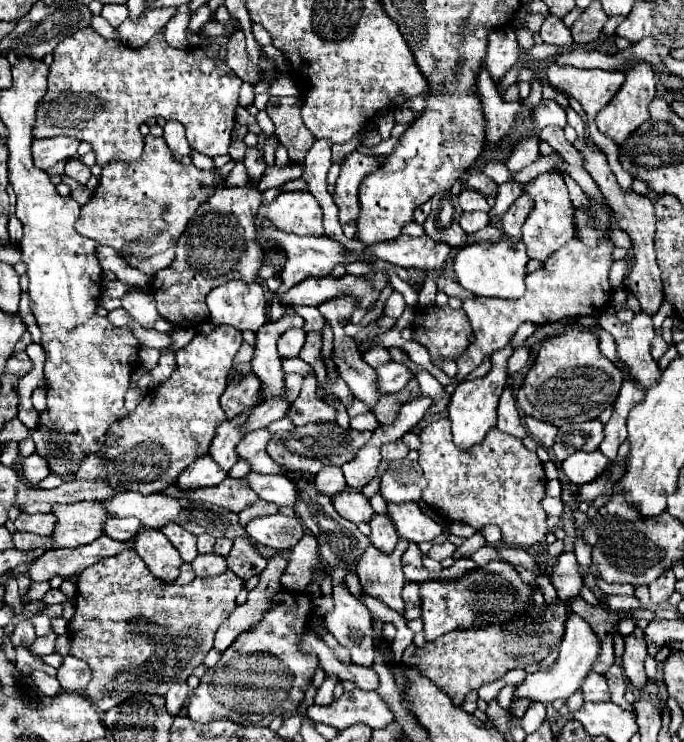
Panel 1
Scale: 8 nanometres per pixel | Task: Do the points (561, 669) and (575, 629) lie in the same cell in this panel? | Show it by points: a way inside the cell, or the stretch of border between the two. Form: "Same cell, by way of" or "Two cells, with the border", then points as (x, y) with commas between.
Same cell, by way of (575, 649)

